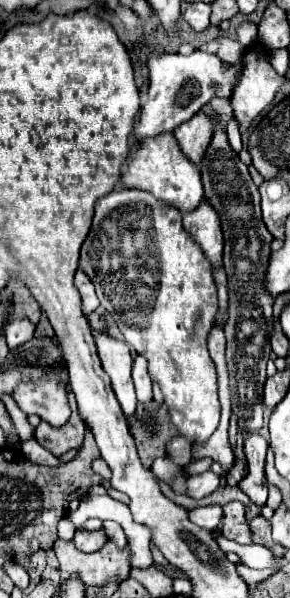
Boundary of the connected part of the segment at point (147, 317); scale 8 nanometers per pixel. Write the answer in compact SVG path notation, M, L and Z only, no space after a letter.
M124 187L100 197L96 201L94 223L80 249L80 269L94 283L100 305L112 315L124 339L136 353L142 353L148 359L150 375L164 393L164 403L168 405L176 429L190 441L206 441L220 421L216 367L206 347L212 319L218 311L218 299L212 265L204 257L200 245L184 231L182 213L140 189Z

